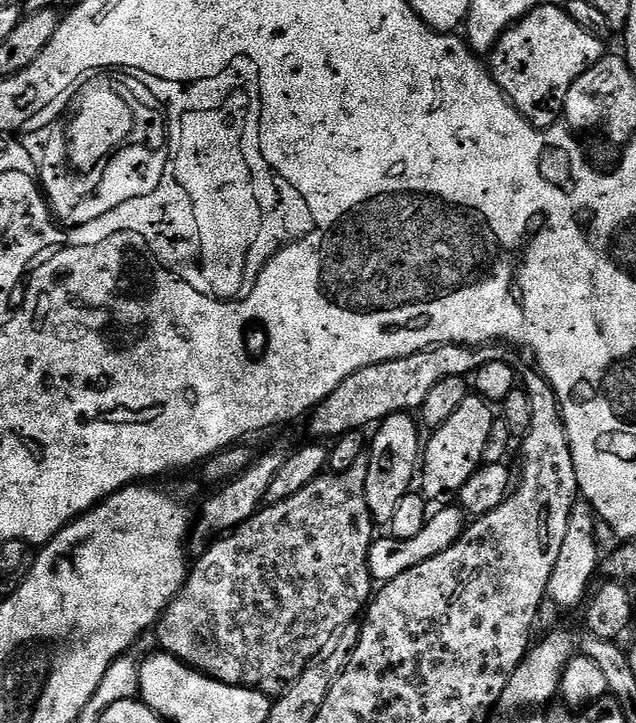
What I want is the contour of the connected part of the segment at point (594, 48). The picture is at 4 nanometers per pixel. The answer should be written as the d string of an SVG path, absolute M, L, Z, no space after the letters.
M542 2L534 10L530 10L512 27L507 28L500 40L492 47L490 53L490 71L498 82L498 86L508 95L508 100L520 111L535 128L554 128L561 123L566 94L570 94L570 86L590 66L594 66L606 55L605 41L594 34L582 30L574 18L563 8L555 8L548 2Z

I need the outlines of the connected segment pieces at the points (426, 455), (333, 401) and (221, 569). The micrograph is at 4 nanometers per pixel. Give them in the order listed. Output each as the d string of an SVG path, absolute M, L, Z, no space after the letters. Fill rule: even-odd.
M469 394L454 410L454 415L446 418L442 426L438 426L427 437L422 448L422 467L418 472L418 488L425 500L435 502L447 496L455 497L470 482L470 474L478 471L484 463L486 438L490 438L490 426L494 419L493 405L481 396Z
M504 342L476 347L466 344L436 344L433 348L415 352L406 358L366 366L350 374L346 382L342 382L317 408L312 409L306 420L308 432L312 435L309 437L320 442L332 442L348 432L367 429L367 424L375 426L387 416L399 412L415 413L422 402L426 402L426 394L430 394L432 387L437 382L442 382L442 378L471 377L477 368L495 360L515 365L516 352L515 347Z
M367 455L358 458L354 466L345 472L332 472L322 474L310 482L310 486L298 490L290 498L286 498L277 504L268 504L261 507L245 524L239 524L231 532L213 539L212 544L196 560L196 565L191 565L188 577L184 579L184 585L178 590L178 594L168 608L156 621L154 635L161 649L169 652L174 658L178 658L183 664L189 664L196 671L204 673L205 676L214 678L223 684L233 684L239 688L254 688L258 692L264 693L269 698L275 698L288 687L292 681L298 679L308 665L321 655L331 645L332 641L340 635L340 631L347 624L353 623L357 619L356 615L365 611L370 597L374 592L374 581L370 574L368 565L368 555L374 546L374 521L370 510L366 506L366 470L368 469Z

